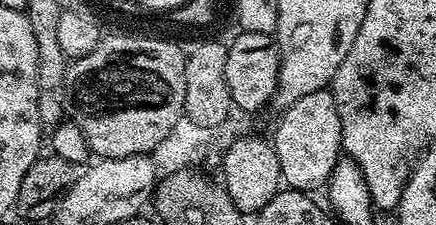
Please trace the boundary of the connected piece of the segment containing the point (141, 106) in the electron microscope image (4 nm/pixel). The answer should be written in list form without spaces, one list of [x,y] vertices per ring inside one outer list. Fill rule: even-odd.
[[[116,32],[114,35],[104,36],[97,47],[89,51],[89,55],[74,58],[68,64],[65,75],[65,113],[69,120],[81,127],[81,135],[85,135],[88,150],[96,158],[151,155],[173,125],[185,116],[183,108],[187,64],[180,60],[178,47],[171,39],[166,44],[159,44]]]

